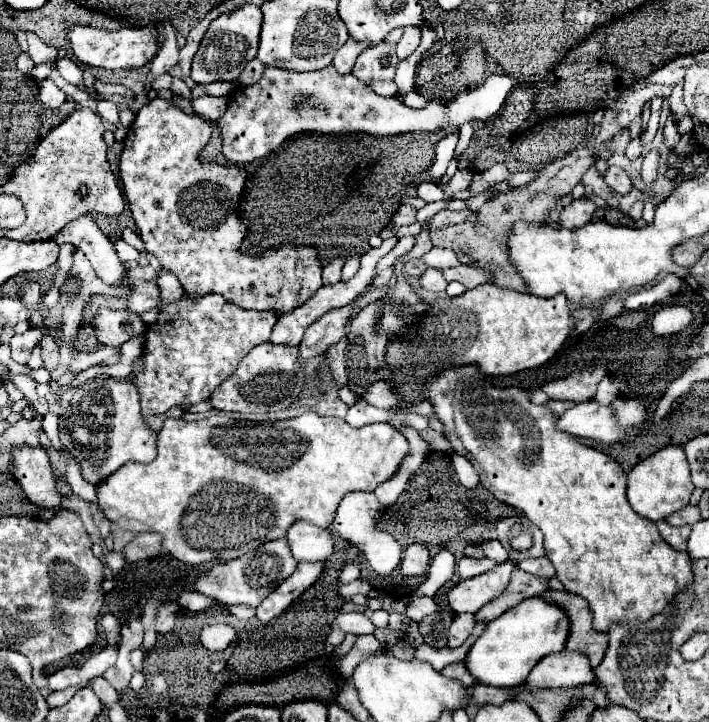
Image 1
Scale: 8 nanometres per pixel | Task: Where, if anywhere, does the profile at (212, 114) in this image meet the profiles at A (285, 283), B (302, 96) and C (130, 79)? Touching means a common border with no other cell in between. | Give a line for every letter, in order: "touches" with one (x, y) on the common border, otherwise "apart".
A: touches (203, 118)
B: touches (224, 111)
C: apart

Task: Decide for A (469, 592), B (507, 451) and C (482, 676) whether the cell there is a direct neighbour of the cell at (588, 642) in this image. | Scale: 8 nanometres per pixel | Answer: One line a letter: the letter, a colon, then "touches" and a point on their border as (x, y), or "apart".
A: apart
B: touches (589, 608)
C: touches (564, 613)

